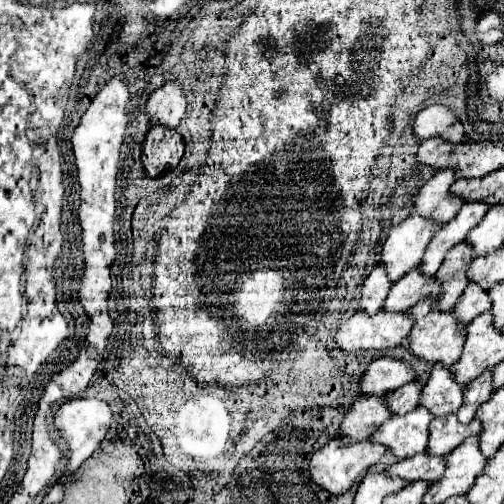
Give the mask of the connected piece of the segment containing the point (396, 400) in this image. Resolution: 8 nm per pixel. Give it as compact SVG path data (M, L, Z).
M419 380L409 382L409 384L389 392L385 396L385 402L393 410L393 414L405 414L405 412L417 408L419 398L423 396L423 388L425 388L425 382L419 382Z

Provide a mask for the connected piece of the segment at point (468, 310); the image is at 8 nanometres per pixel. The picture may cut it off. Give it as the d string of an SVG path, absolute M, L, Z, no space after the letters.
M469 284L453 310L457 318L461 318L463 322L471 322L475 316L489 308L491 308L489 290L481 290L481 286L477 284Z

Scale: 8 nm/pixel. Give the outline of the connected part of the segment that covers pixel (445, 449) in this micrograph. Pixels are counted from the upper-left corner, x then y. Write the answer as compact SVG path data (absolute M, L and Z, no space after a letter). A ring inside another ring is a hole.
M437 416L433 418L431 426L431 436L429 436L429 452L443 456L455 450L465 438L475 436L481 432L481 422L471 420L469 424L457 422L457 416Z

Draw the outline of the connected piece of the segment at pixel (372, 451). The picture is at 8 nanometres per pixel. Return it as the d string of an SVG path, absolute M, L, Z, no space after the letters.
M337 436L313 454L311 464L309 464L311 480L323 486L325 490L329 490L331 494L343 494L367 472L369 466L377 464L383 454L385 454L385 446L381 444L375 444L369 440L367 442L345 442L341 436Z

